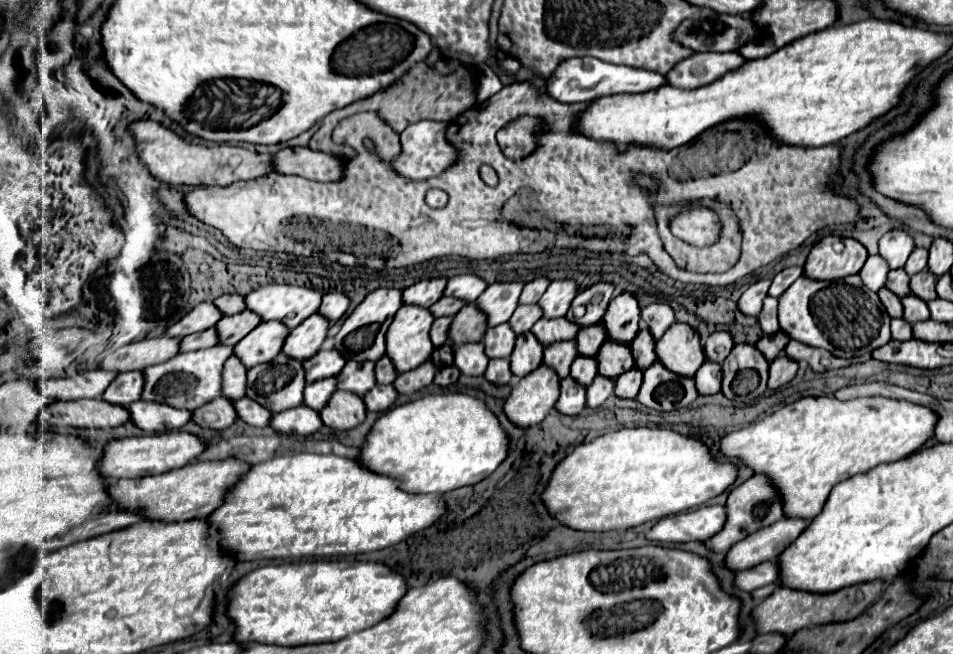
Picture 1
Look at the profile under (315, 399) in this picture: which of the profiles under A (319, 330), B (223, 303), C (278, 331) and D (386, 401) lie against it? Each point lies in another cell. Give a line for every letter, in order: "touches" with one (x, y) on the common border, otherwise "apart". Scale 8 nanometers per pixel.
A: apart
B: apart
C: apart
D: apart

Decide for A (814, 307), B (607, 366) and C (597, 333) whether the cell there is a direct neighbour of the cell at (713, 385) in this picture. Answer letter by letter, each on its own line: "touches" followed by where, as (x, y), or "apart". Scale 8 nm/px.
A: apart
B: apart
C: apart

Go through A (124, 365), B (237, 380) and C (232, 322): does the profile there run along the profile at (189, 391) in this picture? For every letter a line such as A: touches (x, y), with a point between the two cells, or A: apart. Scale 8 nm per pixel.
A: touches (162, 361)
B: touches (221, 373)
C: touches (227, 344)

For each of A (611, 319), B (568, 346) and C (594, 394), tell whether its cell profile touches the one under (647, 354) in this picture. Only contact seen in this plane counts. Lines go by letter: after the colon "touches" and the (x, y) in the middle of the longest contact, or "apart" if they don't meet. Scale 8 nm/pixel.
A: touches (636, 335)
B: apart
C: apart

